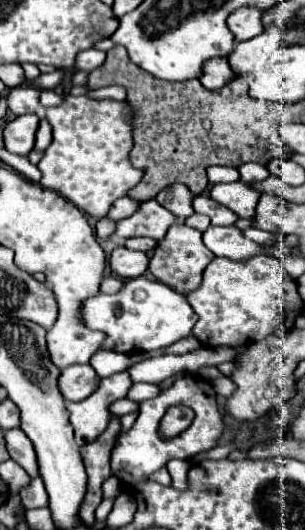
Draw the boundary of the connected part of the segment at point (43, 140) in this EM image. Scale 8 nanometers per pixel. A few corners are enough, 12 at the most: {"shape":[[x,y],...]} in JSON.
{"shape":[[41,119],[37,141],[29,153],[35,165],[51,143],[51,125]]}

